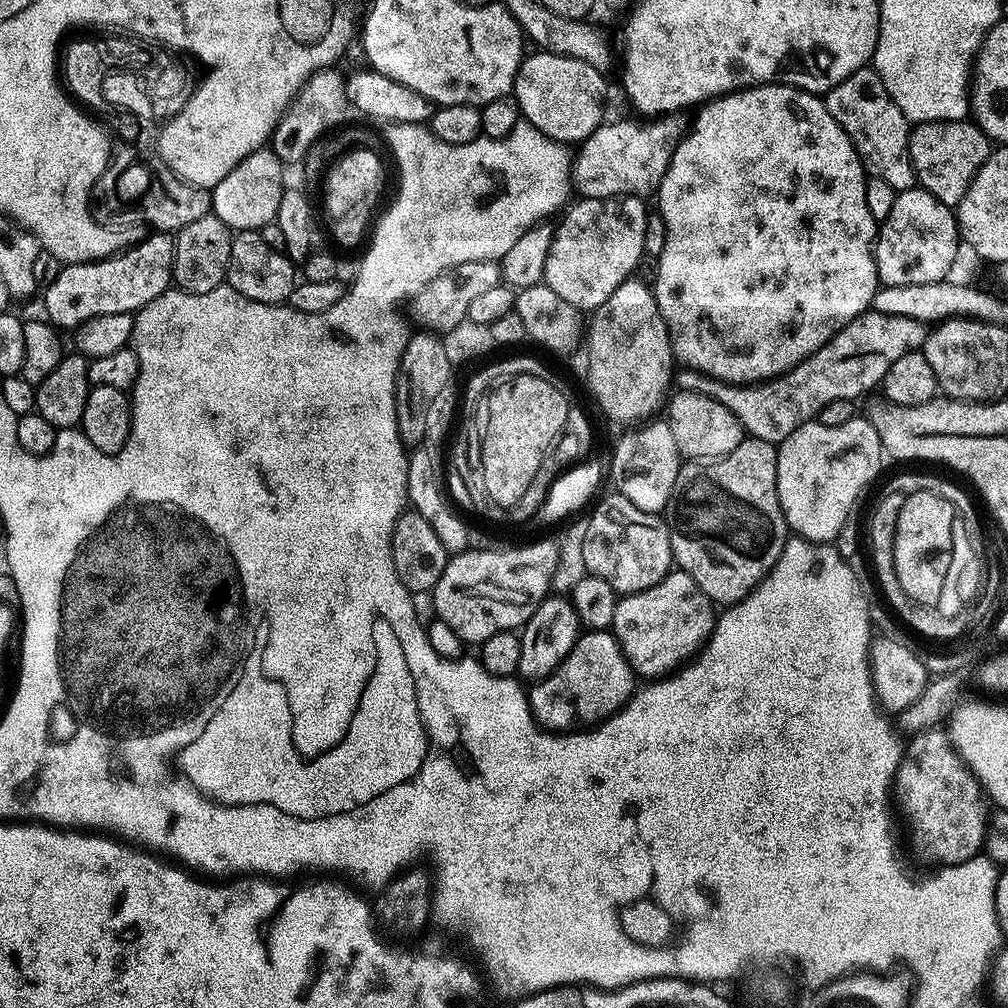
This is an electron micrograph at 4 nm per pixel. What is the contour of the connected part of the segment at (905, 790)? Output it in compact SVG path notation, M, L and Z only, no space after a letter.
M929 730L923 731L917 735L913 735L906 744L906 751L903 753L900 767L895 769L894 772L894 792L896 788L896 800L900 803L900 808L904 811L904 816L908 819L908 836L912 839L912 848L921 856L924 860L929 860L932 864L944 864L940 866L951 866L954 864L966 864L971 861L972 857L977 855L985 847L986 844L986 812L984 816L984 804L980 801L980 796L982 797L982 789L976 779L973 776L968 765L960 759L959 752L952 747L949 737L945 735L943 731L939 730Z

